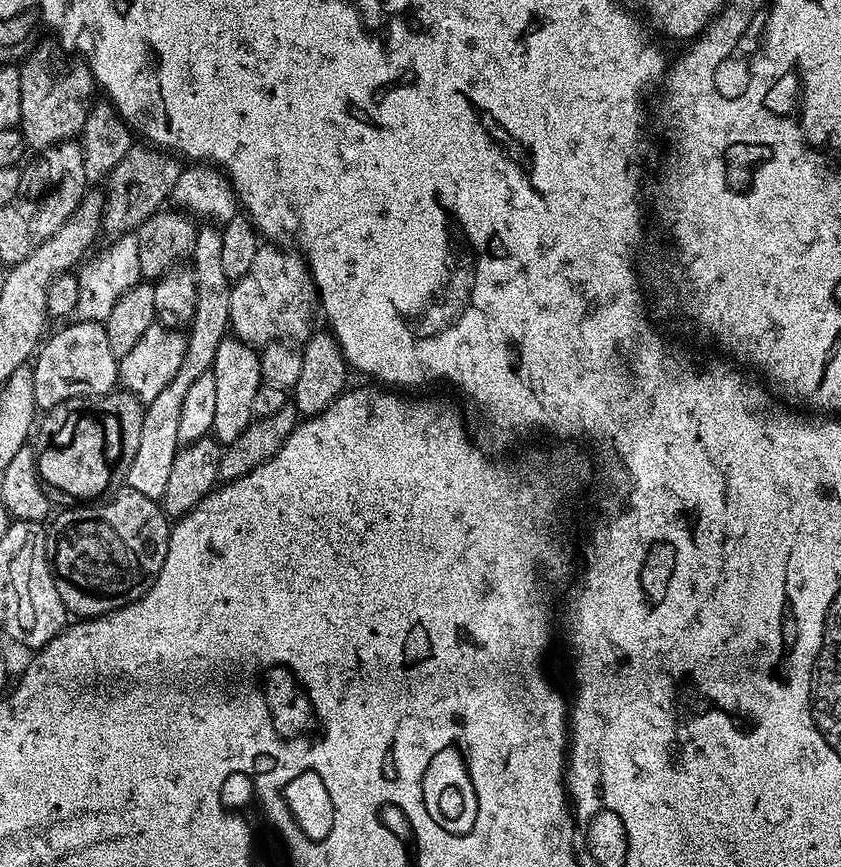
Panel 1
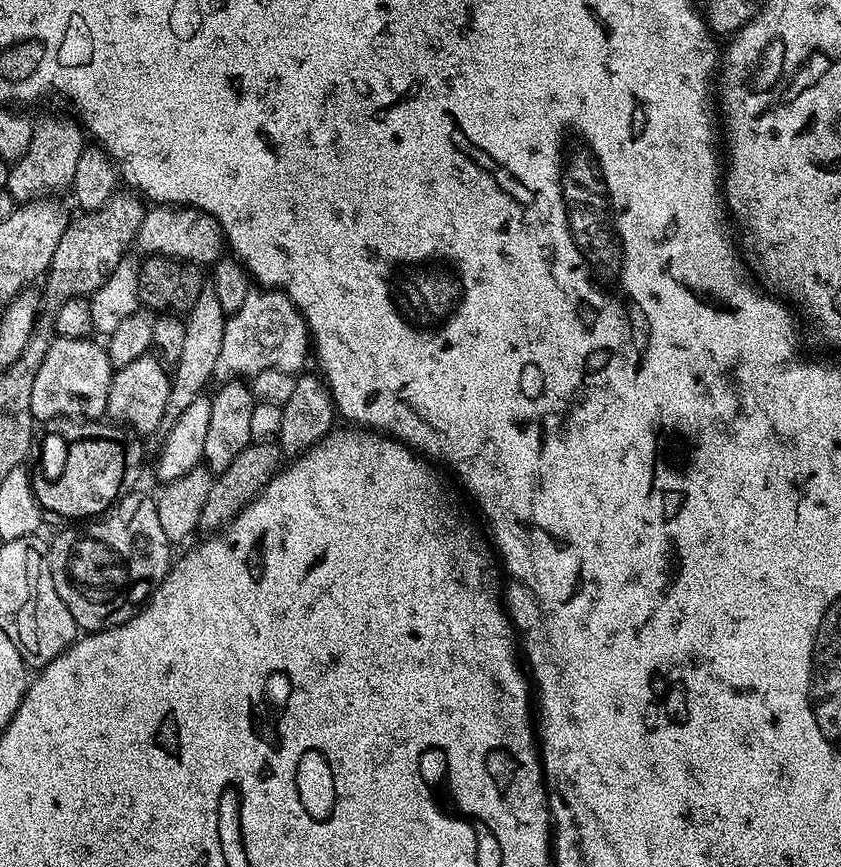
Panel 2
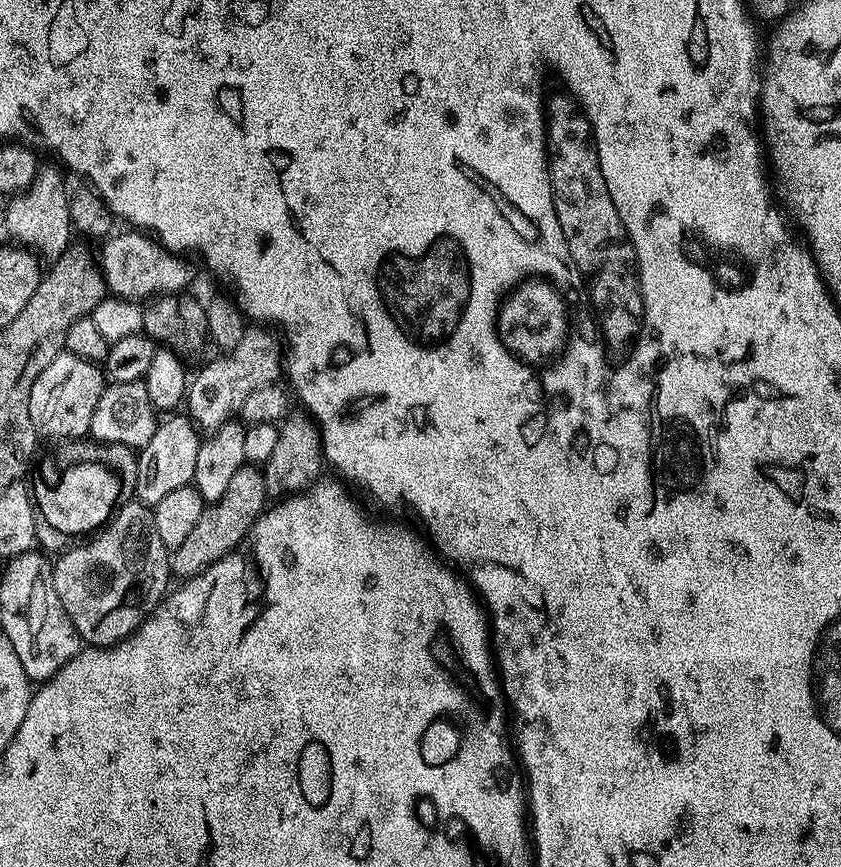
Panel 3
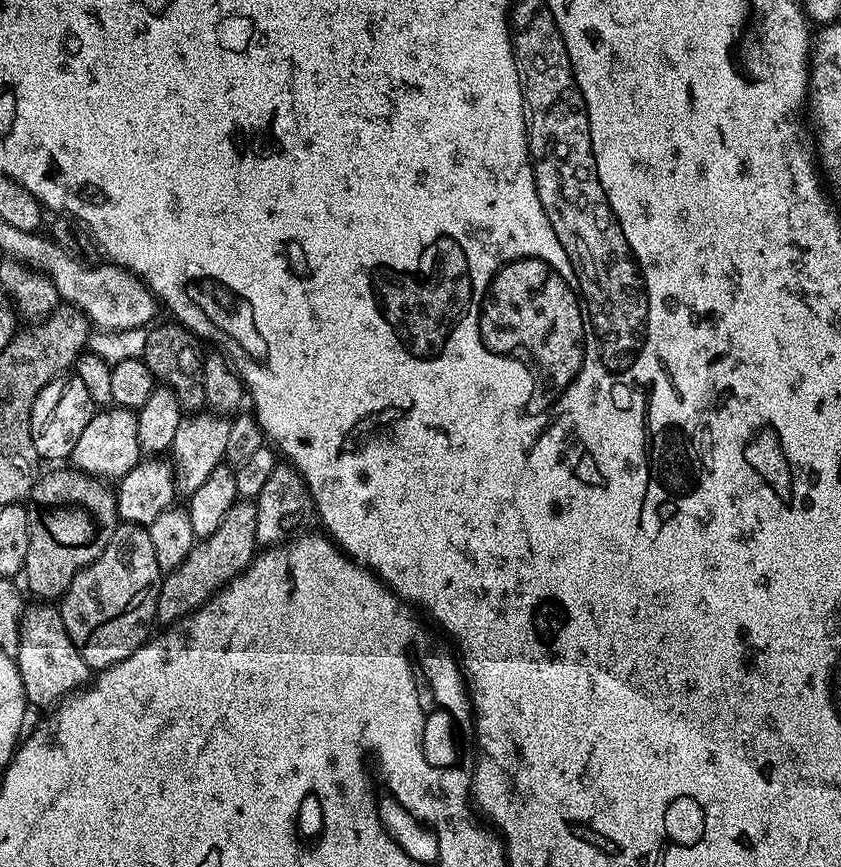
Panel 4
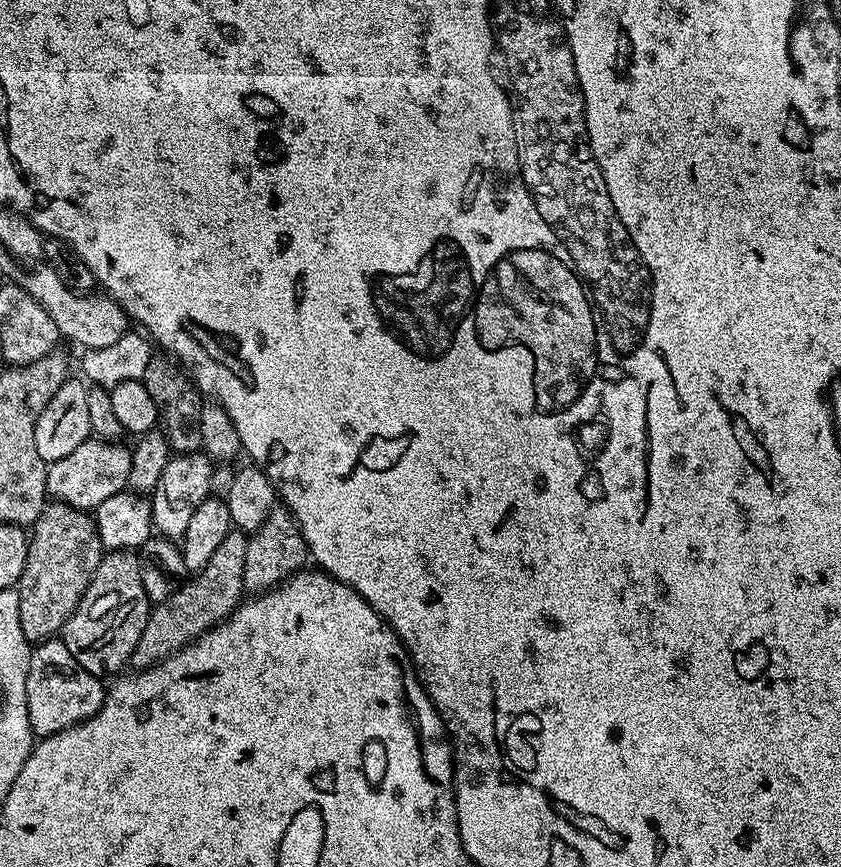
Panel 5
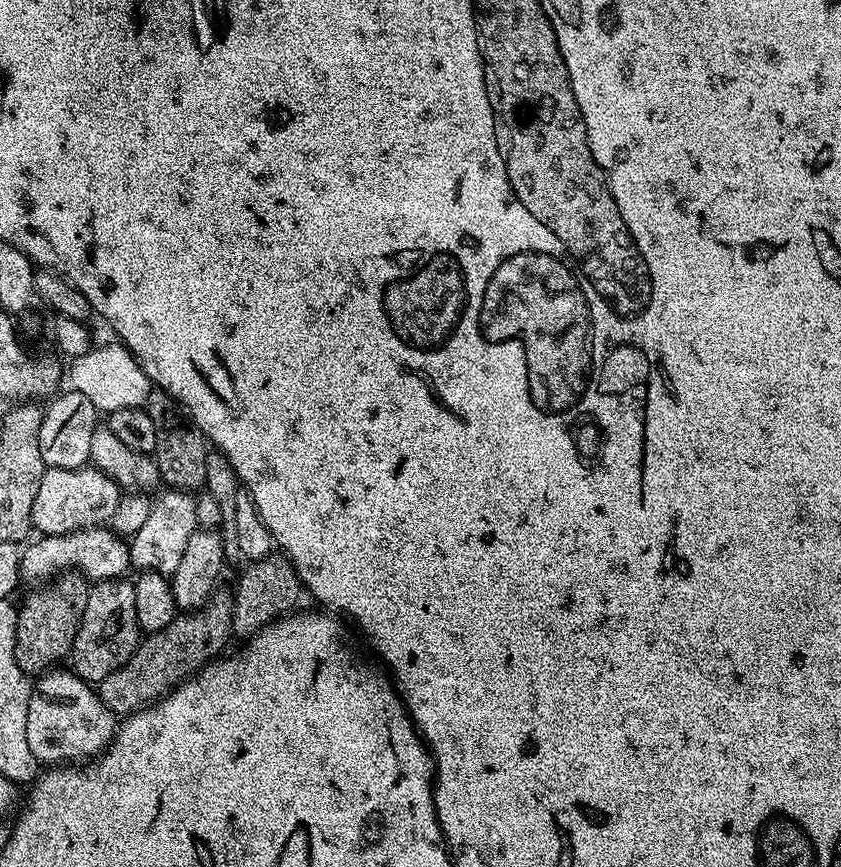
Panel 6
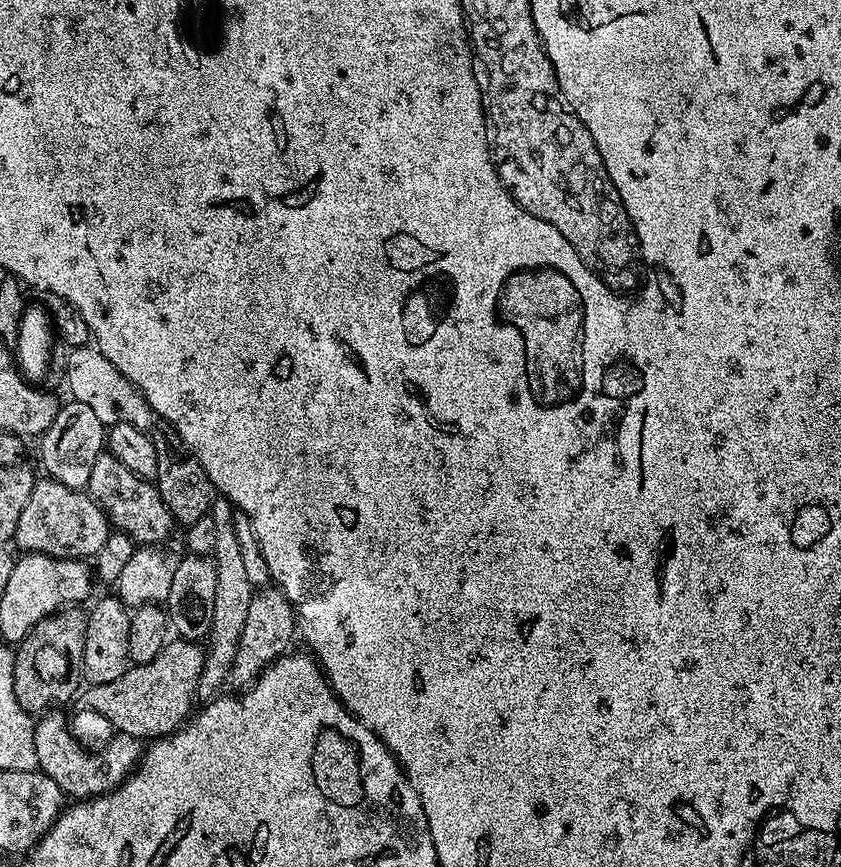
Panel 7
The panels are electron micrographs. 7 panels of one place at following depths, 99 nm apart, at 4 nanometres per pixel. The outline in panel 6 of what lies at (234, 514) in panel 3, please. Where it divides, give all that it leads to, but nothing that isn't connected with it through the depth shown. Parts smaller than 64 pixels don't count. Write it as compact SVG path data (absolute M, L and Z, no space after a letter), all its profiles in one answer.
M223 590L212 593L204 607L177 615L160 632L145 635L137 644L135 652L124 664L100 681L100 700L114 714L131 714L141 706L169 693L182 680L203 668L210 660L217 659L225 651L228 639L233 639L232 613L234 600Z

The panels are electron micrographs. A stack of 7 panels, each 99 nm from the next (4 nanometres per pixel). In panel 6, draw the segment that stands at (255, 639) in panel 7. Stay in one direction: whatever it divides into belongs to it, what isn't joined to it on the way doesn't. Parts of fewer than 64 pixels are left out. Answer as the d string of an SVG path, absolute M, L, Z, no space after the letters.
M271 554L265 560L254 560L240 576L234 591L232 631L237 637L247 638L259 628L265 628L271 620L291 613L302 596L300 576L294 570L291 560L283 554Z

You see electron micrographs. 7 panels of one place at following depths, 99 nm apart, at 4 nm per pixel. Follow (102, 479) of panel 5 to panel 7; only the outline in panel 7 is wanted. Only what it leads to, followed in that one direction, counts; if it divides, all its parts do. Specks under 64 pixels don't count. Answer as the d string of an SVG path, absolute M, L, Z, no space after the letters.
M40 478L30 494L30 502L22 506L14 544L24 548L20 550L25 553L41 552L63 560L84 560L95 557L96 552L102 550L102 542L106 542L109 534L108 517L90 499L87 491L71 488L51 478Z

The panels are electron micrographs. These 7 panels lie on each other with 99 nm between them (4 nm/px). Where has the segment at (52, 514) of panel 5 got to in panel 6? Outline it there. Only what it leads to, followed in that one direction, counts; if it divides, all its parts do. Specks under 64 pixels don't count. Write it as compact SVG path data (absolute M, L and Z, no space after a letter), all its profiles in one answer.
M67 570L37 588L40 589L25 598L24 605L19 605L16 614L16 661L26 674L43 673L55 665L55 660L63 656L65 659L71 653L76 627L86 610L90 584L79 572Z

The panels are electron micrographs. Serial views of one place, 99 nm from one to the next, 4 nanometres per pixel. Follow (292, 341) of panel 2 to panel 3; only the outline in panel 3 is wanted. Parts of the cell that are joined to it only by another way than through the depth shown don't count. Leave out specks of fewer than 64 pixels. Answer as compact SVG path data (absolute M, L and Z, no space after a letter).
M249 327L235 349L221 355L221 360L212 360L209 364L202 365L200 373L193 380L191 377L186 388L186 412L192 423L201 429L219 429L231 417L228 415L239 409L250 391L267 381L272 376L271 372L276 372L279 368L281 371L282 348L278 340L277 344L270 333Z

